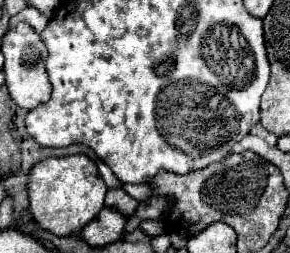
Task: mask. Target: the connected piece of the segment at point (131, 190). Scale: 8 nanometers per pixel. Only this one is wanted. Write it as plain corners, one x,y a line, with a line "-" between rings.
123,183
122,189
139,202
147,200
151,193
151,188
147,184
136,185
130,183

